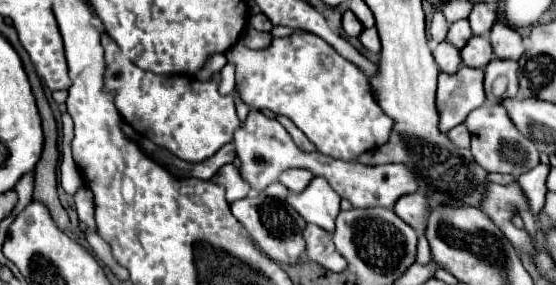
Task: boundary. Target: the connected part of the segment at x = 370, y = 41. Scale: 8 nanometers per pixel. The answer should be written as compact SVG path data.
M370 27L370 29L364 29L362 35L360 35L360 41L366 49L370 51L380 51L380 37L378 37L378 29L376 27Z

